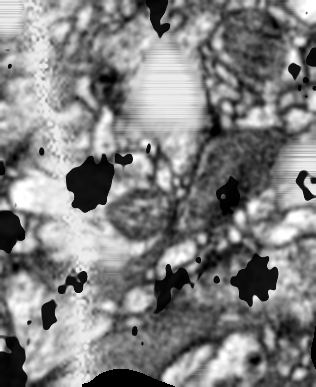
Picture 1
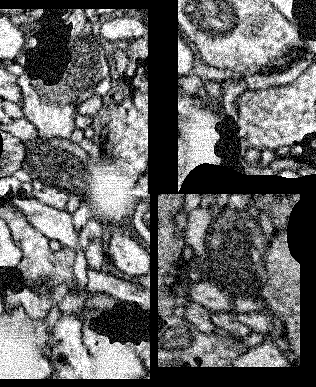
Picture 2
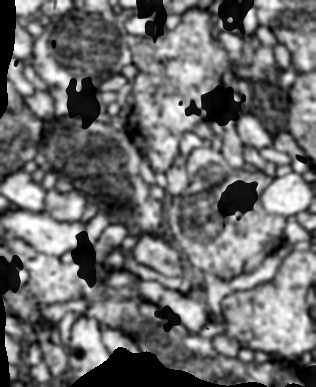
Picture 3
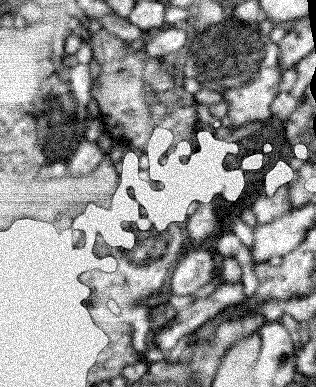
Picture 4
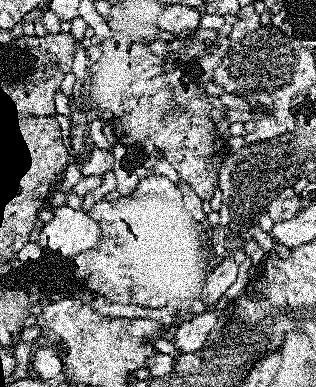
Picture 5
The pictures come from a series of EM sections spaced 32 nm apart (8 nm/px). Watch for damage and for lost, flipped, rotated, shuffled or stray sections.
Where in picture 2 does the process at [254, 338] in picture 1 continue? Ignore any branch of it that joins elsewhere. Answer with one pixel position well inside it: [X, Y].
[74, 366]

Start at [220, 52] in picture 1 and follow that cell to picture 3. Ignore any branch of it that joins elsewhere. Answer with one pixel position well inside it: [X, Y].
[79, 50]

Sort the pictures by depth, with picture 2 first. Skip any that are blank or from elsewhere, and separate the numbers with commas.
2, 4, 3, 5, 1

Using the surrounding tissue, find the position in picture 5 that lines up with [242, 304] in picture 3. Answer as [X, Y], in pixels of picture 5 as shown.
[139, 329]

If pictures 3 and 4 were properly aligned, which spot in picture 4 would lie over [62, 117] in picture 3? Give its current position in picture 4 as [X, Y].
[264, 123]

